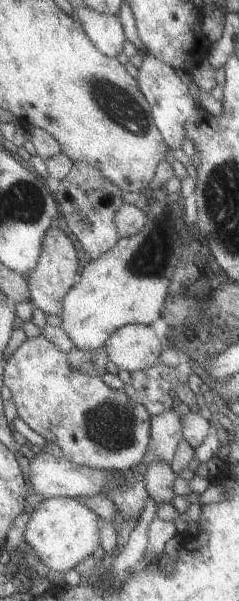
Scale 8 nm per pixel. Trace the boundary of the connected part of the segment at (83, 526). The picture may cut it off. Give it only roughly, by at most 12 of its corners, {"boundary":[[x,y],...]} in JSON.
{"boundary":[[54,496],[29,513],[37,572],[62,572],[101,545],[101,517]]}

